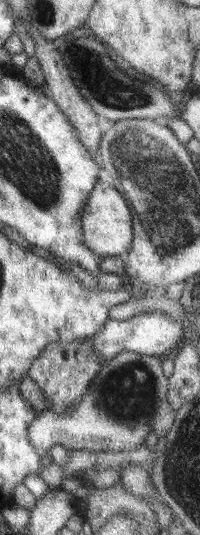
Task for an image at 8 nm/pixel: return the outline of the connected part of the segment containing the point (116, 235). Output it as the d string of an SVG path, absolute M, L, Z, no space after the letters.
M102 178L88 195L82 213L80 213L81 234L84 245L100 258L124 257L131 251L133 240L133 223L130 204L114 186L108 185Z

